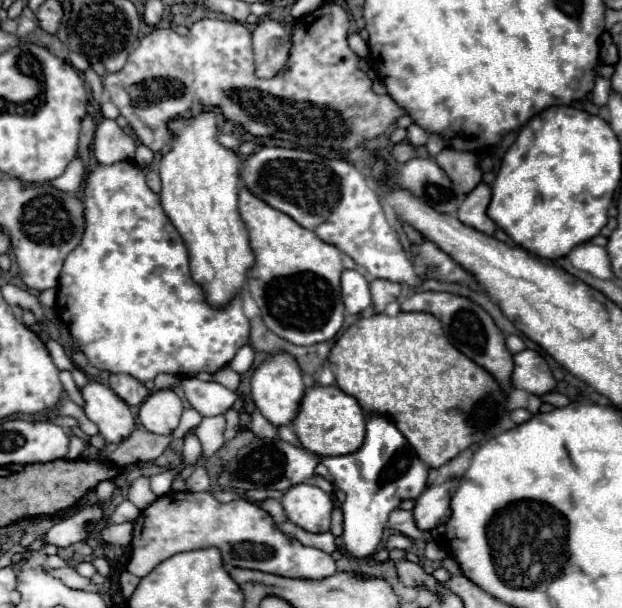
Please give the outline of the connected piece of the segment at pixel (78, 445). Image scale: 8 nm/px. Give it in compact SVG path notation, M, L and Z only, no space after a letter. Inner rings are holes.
M72 435L70 437L70 453L68 453L68 459L78 459L82 455L84 447L86 447L86 441L80 439L80 437L76 437L76 435Z

